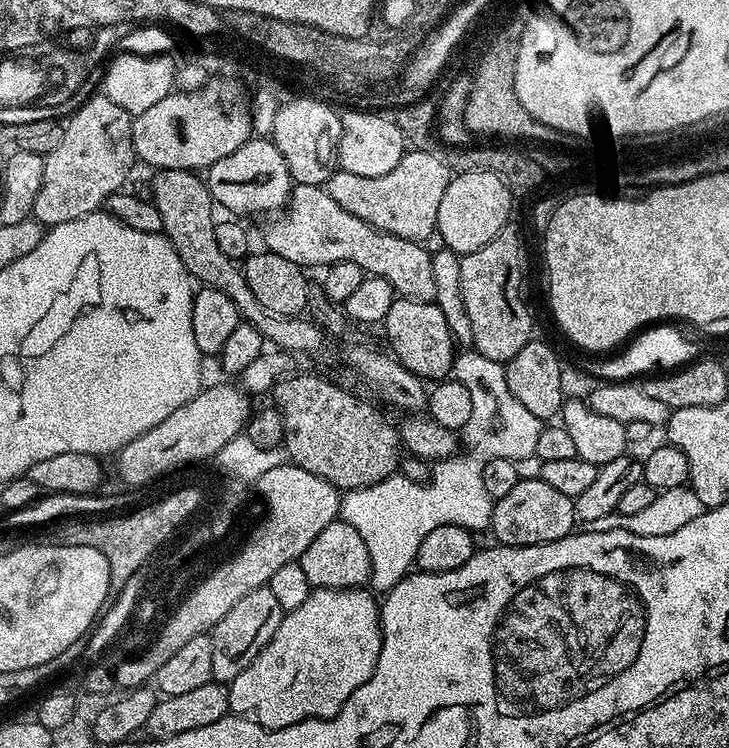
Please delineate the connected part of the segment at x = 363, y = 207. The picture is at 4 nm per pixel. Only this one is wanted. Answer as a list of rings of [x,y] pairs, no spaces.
[[[336,170],[328,179],[326,187],[330,198],[334,198],[338,206],[362,218],[378,231],[419,242],[426,241],[428,235],[436,232],[438,206],[442,202],[442,196],[416,196],[416,180],[400,180],[400,170],[378,174],[378,178],[366,178],[362,174]]]

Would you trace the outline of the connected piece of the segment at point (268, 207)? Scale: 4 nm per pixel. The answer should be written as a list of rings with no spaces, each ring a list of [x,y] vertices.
[[[250,138],[241,148],[234,150],[234,154],[207,168],[206,183],[213,201],[217,205],[225,204],[230,211],[237,212],[232,214],[240,217],[252,216],[255,212],[279,213],[288,203],[294,181],[282,154],[278,154],[278,146],[274,146],[271,139]]]

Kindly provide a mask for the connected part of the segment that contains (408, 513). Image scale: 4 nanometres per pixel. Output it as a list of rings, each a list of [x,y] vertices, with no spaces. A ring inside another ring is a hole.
[[[474,350],[461,351],[453,360],[451,375],[470,390],[470,402],[474,402],[470,422],[466,422],[462,429],[462,440],[476,445],[469,452],[461,451],[433,463],[432,479],[428,484],[408,481],[401,474],[393,474],[374,486],[343,493],[339,519],[354,526],[362,542],[366,542],[372,563],[370,584],[377,593],[387,593],[403,576],[413,571],[418,546],[422,546],[430,530],[438,530],[438,526],[447,524],[457,524],[469,530],[487,529],[491,525],[494,501],[486,490],[482,490],[484,463],[495,456],[516,454],[512,452],[535,454],[538,450],[538,434],[542,434],[545,421],[530,414],[530,410],[510,394],[504,369],[505,365],[494,362],[494,358],[486,358]]]

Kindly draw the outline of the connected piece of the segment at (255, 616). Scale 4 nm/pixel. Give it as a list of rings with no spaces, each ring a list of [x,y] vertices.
[[[266,586],[250,590],[246,598],[240,599],[227,612],[226,618],[222,618],[222,622],[218,622],[218,626],[214,626],[210,633],[214,646],[212,680],[227,686],[234,678],[238,678],[238,674],[242,674],[242,670],[246,670],[246,666],[250,666],[250,662],[258,658],[258,654],[270,642],[270,638],[274,638],[274,630],[278,630],[284,614],[284,608],[278,606],[274,594],[270,594]]]

